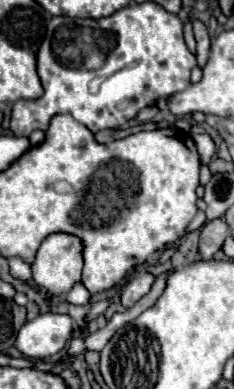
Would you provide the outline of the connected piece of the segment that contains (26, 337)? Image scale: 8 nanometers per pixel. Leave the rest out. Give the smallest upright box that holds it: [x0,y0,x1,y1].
[16,312,74,358]

